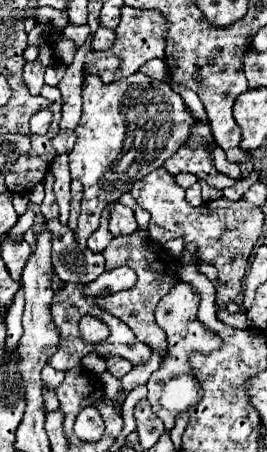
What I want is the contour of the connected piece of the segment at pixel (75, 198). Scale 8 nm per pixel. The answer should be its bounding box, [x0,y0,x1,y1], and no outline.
[67,180,81,232]

